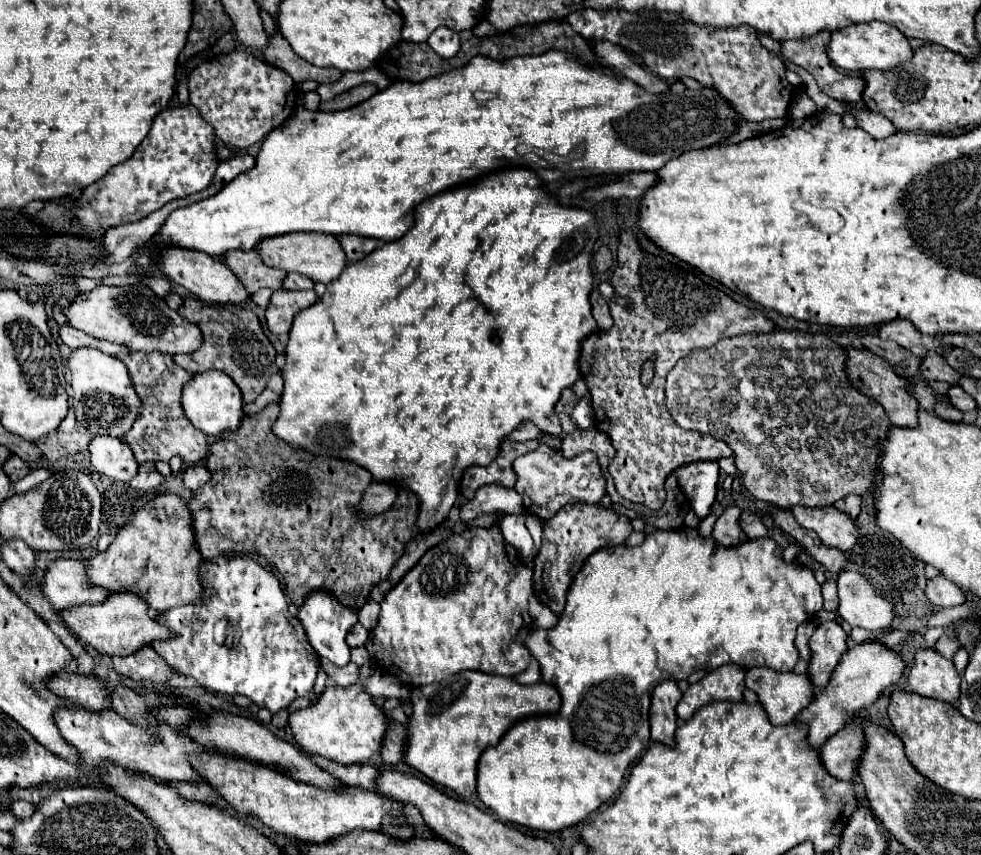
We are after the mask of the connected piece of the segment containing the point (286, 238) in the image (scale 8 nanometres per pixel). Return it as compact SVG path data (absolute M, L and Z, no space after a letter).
M285 233L279 237L265 239L257 249L255 249L261 259L275 269L283 269L287 273L301 273L313 279L315 283L331 283L341 275L347 263L345 251L341 251L337 237L335 235L325 235L325 233Z

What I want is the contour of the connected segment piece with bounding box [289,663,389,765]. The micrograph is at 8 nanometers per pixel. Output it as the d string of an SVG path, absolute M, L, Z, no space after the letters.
M367 663L359 667L359 681L355 685L327 687L317 705L291 713L289 725L293 729L293 737L307 753L317 753L343 765L367 763L375 753L379 753L385 731L389 729L389 717L385 715L383 707L375 705L373 697L363 687L363 681L367 681L371 675L373 665Z

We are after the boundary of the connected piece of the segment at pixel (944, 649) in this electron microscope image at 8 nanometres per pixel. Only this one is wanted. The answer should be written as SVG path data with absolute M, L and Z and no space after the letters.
M945 631L945 635L937 641L935 649L937 649L943 657L953 659L953 655L955 655L957 649L959 649L959 643L957 643L957 639L955 639L955 635L953 635L951 631Z

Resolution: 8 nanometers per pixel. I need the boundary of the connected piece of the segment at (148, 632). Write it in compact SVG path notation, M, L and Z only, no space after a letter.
M111 595L101 605L81 605L61 611L61 617L69 625L69 629L79 637L79 641L95 647L107 655L135 655L141 647L153 645L153 641L171 639L169 627L159 623L143 599L137 595Z

